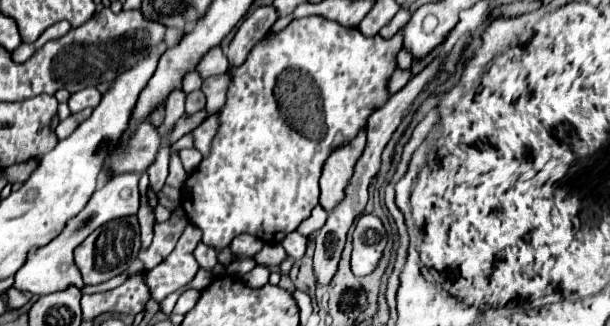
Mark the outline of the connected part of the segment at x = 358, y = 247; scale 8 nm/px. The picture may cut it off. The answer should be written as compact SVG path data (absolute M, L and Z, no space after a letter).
M362 214L354 228L354 250L352 250L352 272L356 276L368 276L376 270L384 250L388 246L388 230L382 220L374 214Z

